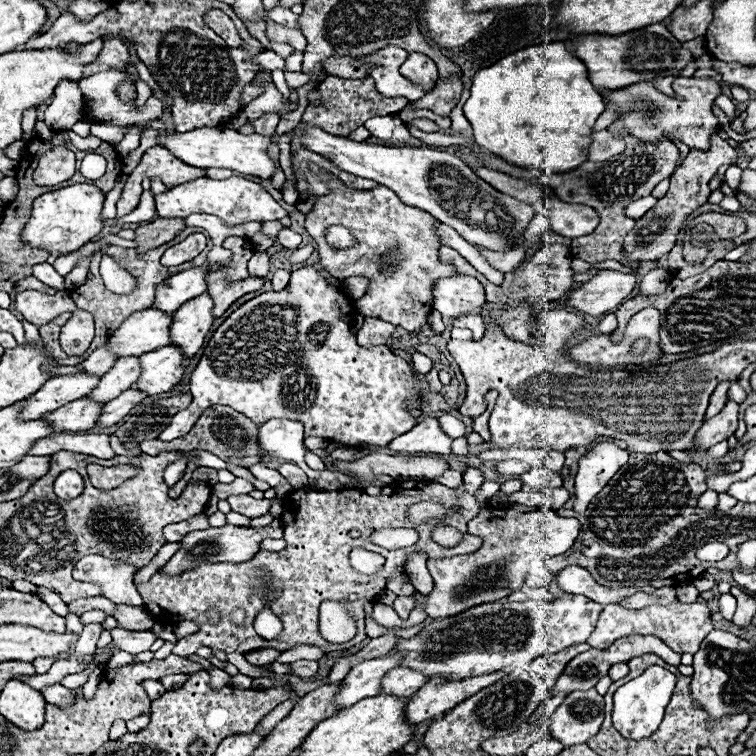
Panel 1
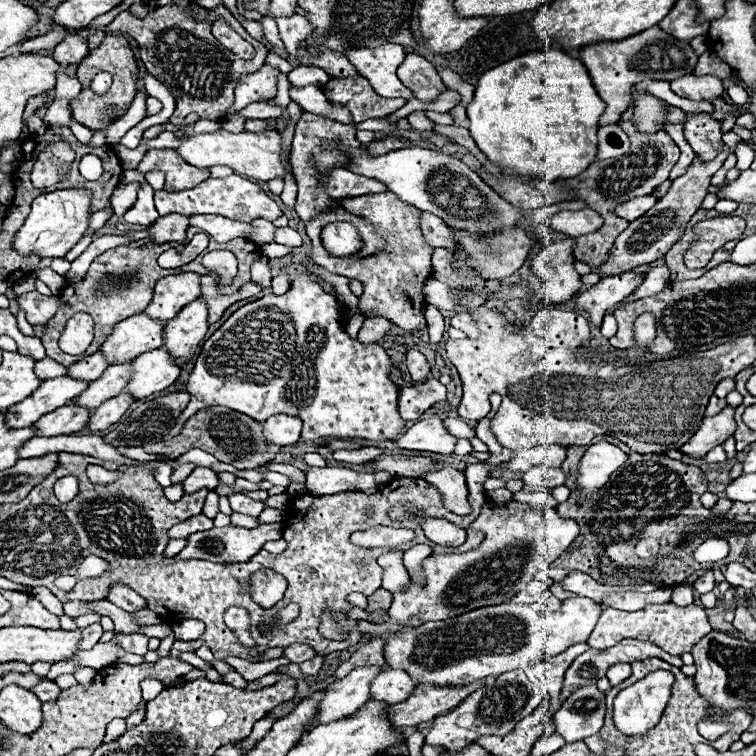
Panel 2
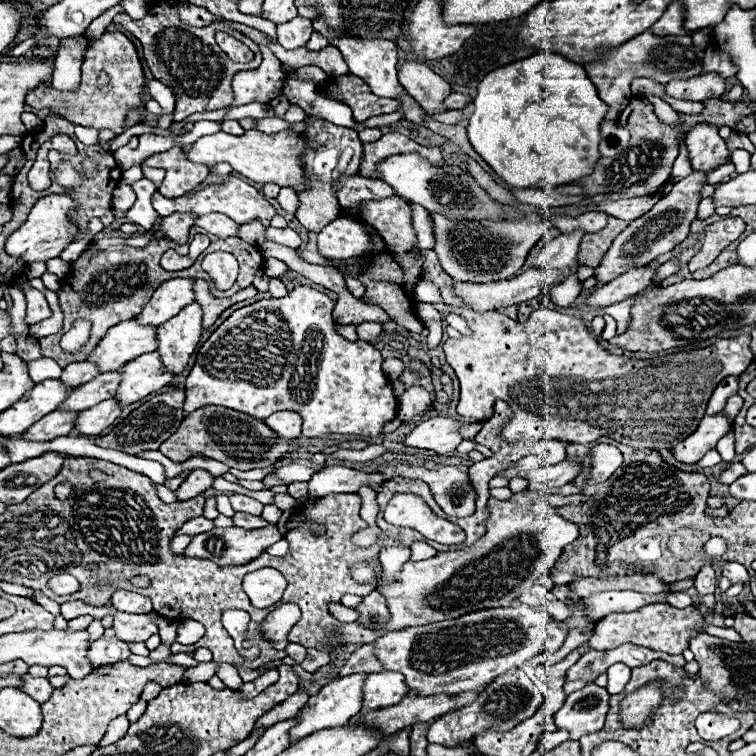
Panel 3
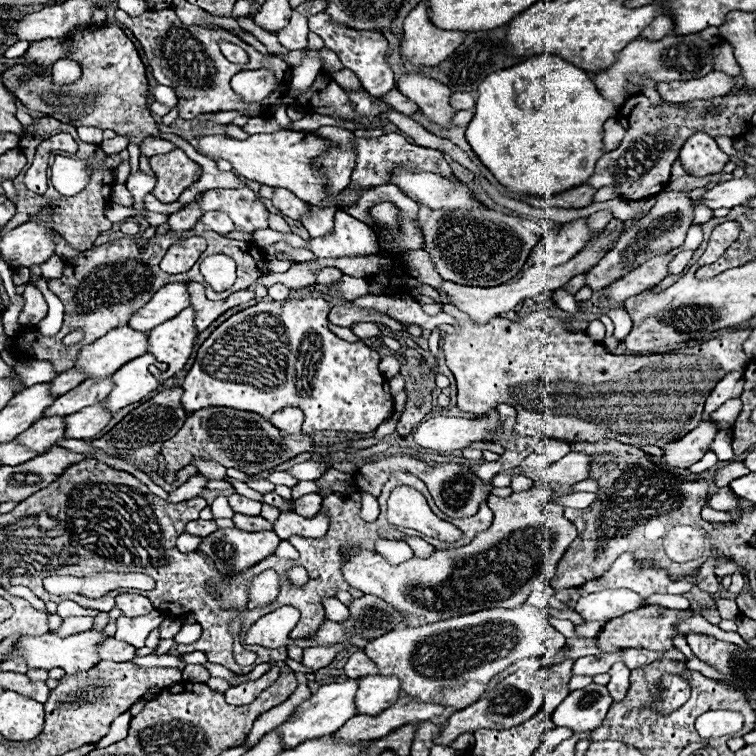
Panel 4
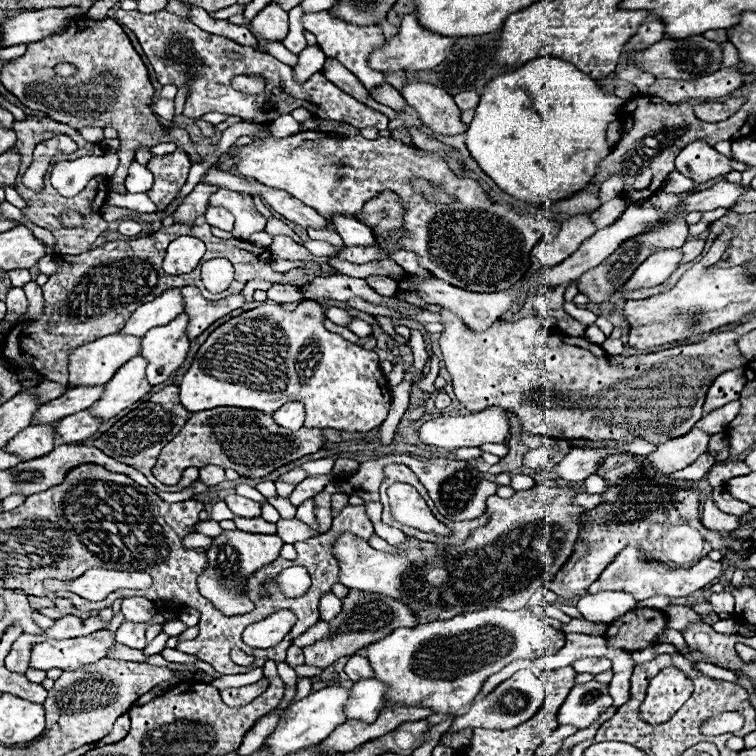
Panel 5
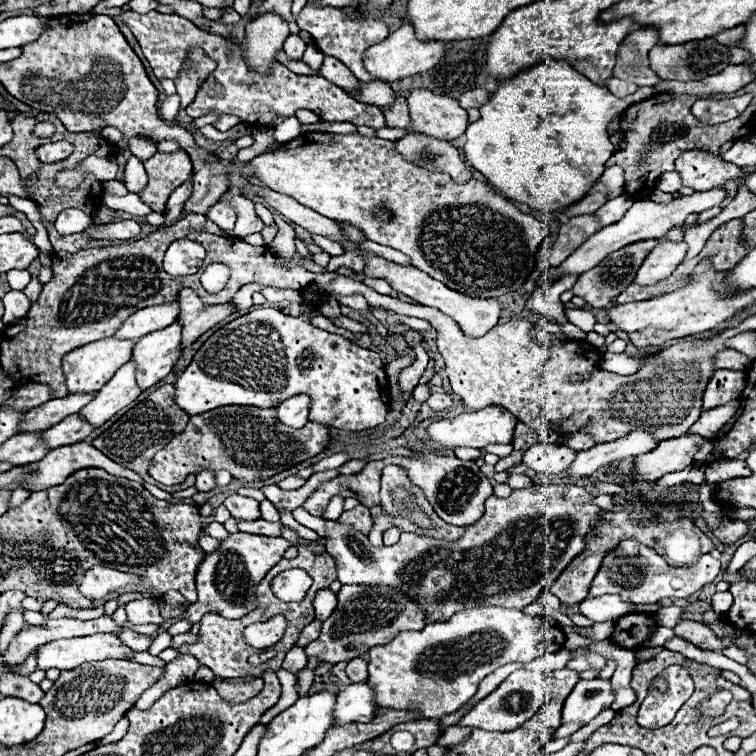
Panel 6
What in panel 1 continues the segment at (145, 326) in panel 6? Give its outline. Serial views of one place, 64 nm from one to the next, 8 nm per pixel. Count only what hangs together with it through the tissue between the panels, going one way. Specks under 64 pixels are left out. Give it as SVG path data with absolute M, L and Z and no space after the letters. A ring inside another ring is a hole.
M190 268L166 278L156 288L156 300L152 308L172 316L182 304L206 292L206 274L206 268Z

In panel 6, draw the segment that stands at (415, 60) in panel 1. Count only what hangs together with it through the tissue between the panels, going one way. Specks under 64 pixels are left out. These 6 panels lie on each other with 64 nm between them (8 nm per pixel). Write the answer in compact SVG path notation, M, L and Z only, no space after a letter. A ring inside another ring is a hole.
M414 90L406 98L406 102L408 102L410 118L412 118L410 124L408 124L408 128L380 128L380 130L376 130L376 136L378 138L384 138L384 140L392 140L394 142L394 140L400 140L404 134L416 132L418 134L432 136L432 138L438 138L438 140L456 140L468 128L468 114L466 114L464 108L460 108L458 100L454 100L454 98L436 96L430 90Z

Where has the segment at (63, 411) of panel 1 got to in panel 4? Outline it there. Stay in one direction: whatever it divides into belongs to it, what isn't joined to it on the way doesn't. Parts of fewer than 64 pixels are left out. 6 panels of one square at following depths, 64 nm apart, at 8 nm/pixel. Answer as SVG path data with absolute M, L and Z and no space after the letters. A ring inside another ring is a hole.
M52 416L52 418L40 418L36 424L32 424L28 430L24 430L20 436L16 436L16 442L36 454L44 454L60 438L64 438L64 418Z

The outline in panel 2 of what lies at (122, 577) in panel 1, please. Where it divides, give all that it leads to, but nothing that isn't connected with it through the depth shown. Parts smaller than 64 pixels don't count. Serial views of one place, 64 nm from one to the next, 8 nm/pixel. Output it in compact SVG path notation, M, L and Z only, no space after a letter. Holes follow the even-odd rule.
M88 556L80 564L76 578L96 578L106 570L108 570L108 562L104 562L102 558L96 558L96 556ZM116 584L116 586L110 590L108 600L110 600L112 604L120 606L120 608L126 610L126 612L138 612L138 610L148 608L148 602L146 602L142 596L138 596L132 588L122 586L122 584Z

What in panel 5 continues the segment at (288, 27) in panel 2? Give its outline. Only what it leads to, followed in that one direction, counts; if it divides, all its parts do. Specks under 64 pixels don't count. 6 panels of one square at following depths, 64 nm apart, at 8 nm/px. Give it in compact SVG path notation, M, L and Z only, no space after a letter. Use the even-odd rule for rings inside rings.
M300 4L294 6L288 12L290 14L290 32L288 36L282 40L282 44L292 52L292 54L300 54L306 48L306 40L304 40L304 28L302 28L302 8Z

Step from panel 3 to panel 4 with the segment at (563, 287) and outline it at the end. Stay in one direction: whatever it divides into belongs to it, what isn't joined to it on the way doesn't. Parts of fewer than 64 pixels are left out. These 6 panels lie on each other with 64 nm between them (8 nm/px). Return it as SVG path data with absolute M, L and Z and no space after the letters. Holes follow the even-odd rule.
M558 288L558 290L554 292L554 300L556 300L556 304L558 304L562 310L566 310L566 312L570 312L570 314L580 312L580 310L578 310L578 304L576 304L576 300L574 300L574 294L568 294L566 288Z

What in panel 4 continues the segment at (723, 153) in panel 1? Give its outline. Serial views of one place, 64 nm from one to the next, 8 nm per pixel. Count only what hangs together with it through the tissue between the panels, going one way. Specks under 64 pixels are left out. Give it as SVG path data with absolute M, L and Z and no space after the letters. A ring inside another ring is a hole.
M662 192L656 196L656 204L646 218L630 226L622 238L618 238L616 246L590 270L586 272L586 286L592 292L602 292L612 282L620 280L624 274L632 272L636 266L644 264L648 258L656 254L666 254L684 244L688 226L692 226L692 200L688 192Z

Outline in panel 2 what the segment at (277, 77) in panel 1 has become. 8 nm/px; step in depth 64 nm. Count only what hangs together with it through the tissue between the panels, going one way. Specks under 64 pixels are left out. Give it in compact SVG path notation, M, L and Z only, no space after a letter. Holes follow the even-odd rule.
M280 73L278 75L278 92L275 98L271 101L271 104L286 108L290 103L291 98L289 95L290 82L288 81L287 75Z

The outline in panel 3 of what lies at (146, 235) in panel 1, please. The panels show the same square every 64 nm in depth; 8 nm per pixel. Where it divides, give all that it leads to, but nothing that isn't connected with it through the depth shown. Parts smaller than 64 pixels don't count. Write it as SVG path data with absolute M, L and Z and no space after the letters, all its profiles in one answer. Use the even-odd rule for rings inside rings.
M172 214L162 220L160 230L162 230L164 238L172 238L178 244L186 244L188 232L194 226L196 218L198 218L198 214Z

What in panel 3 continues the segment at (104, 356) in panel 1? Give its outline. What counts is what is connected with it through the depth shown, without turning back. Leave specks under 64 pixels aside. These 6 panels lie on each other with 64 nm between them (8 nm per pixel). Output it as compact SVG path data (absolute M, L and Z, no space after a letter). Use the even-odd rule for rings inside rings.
M72 362L62 370L60 382L64 386L74 386L76 388L76 386L88 382L88 378L94 378L94 376L98 376L98 370L96 370L94 364L90 364L90 362Z

